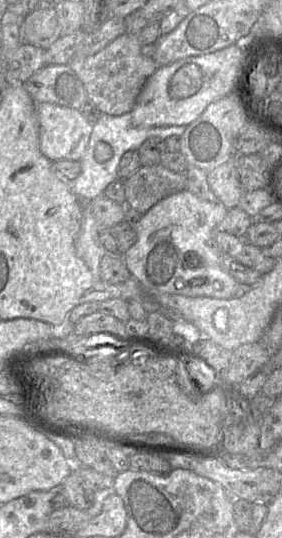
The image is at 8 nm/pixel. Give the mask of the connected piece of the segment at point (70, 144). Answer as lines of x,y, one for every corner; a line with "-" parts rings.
36,103
39,143
42,154
51,162
79,161
93,131
93,125
80,110
52,103

